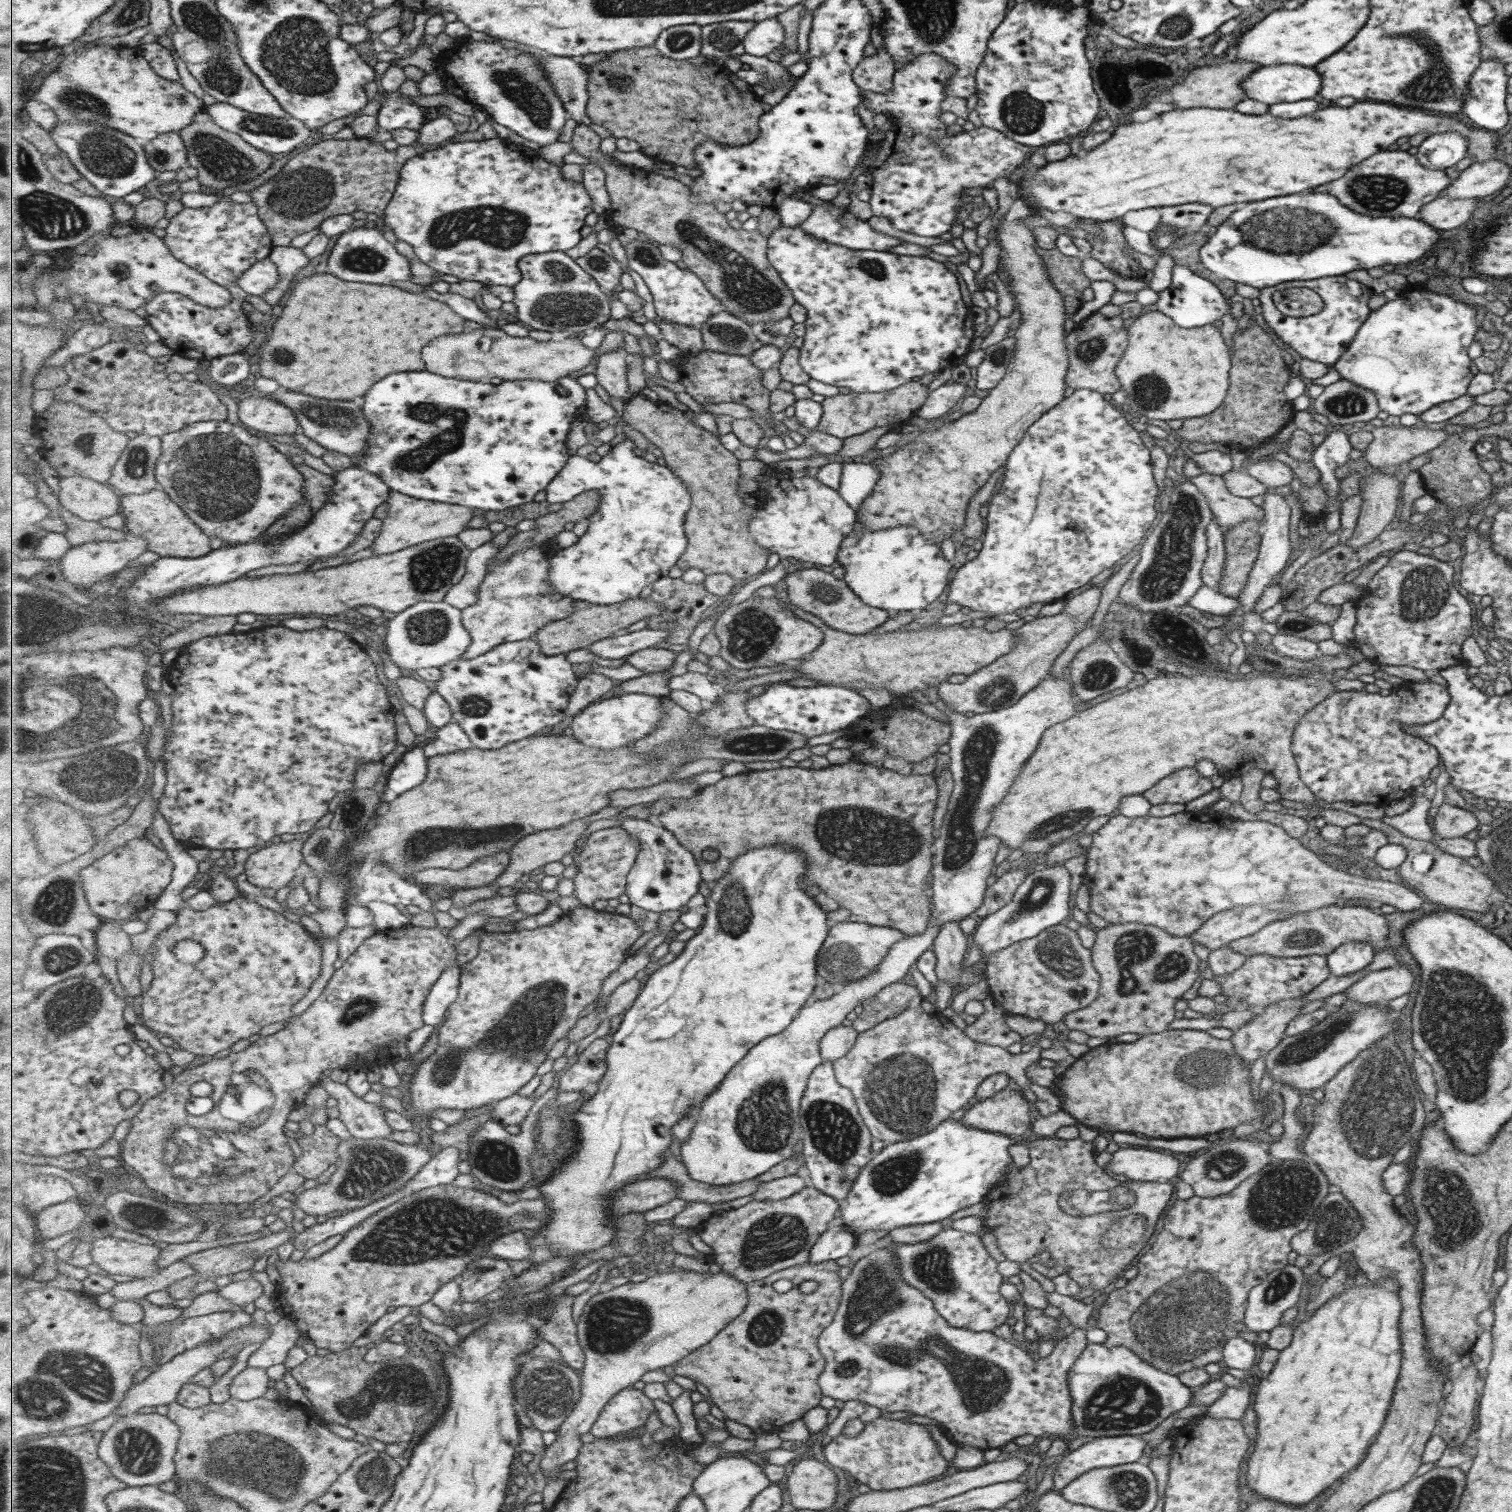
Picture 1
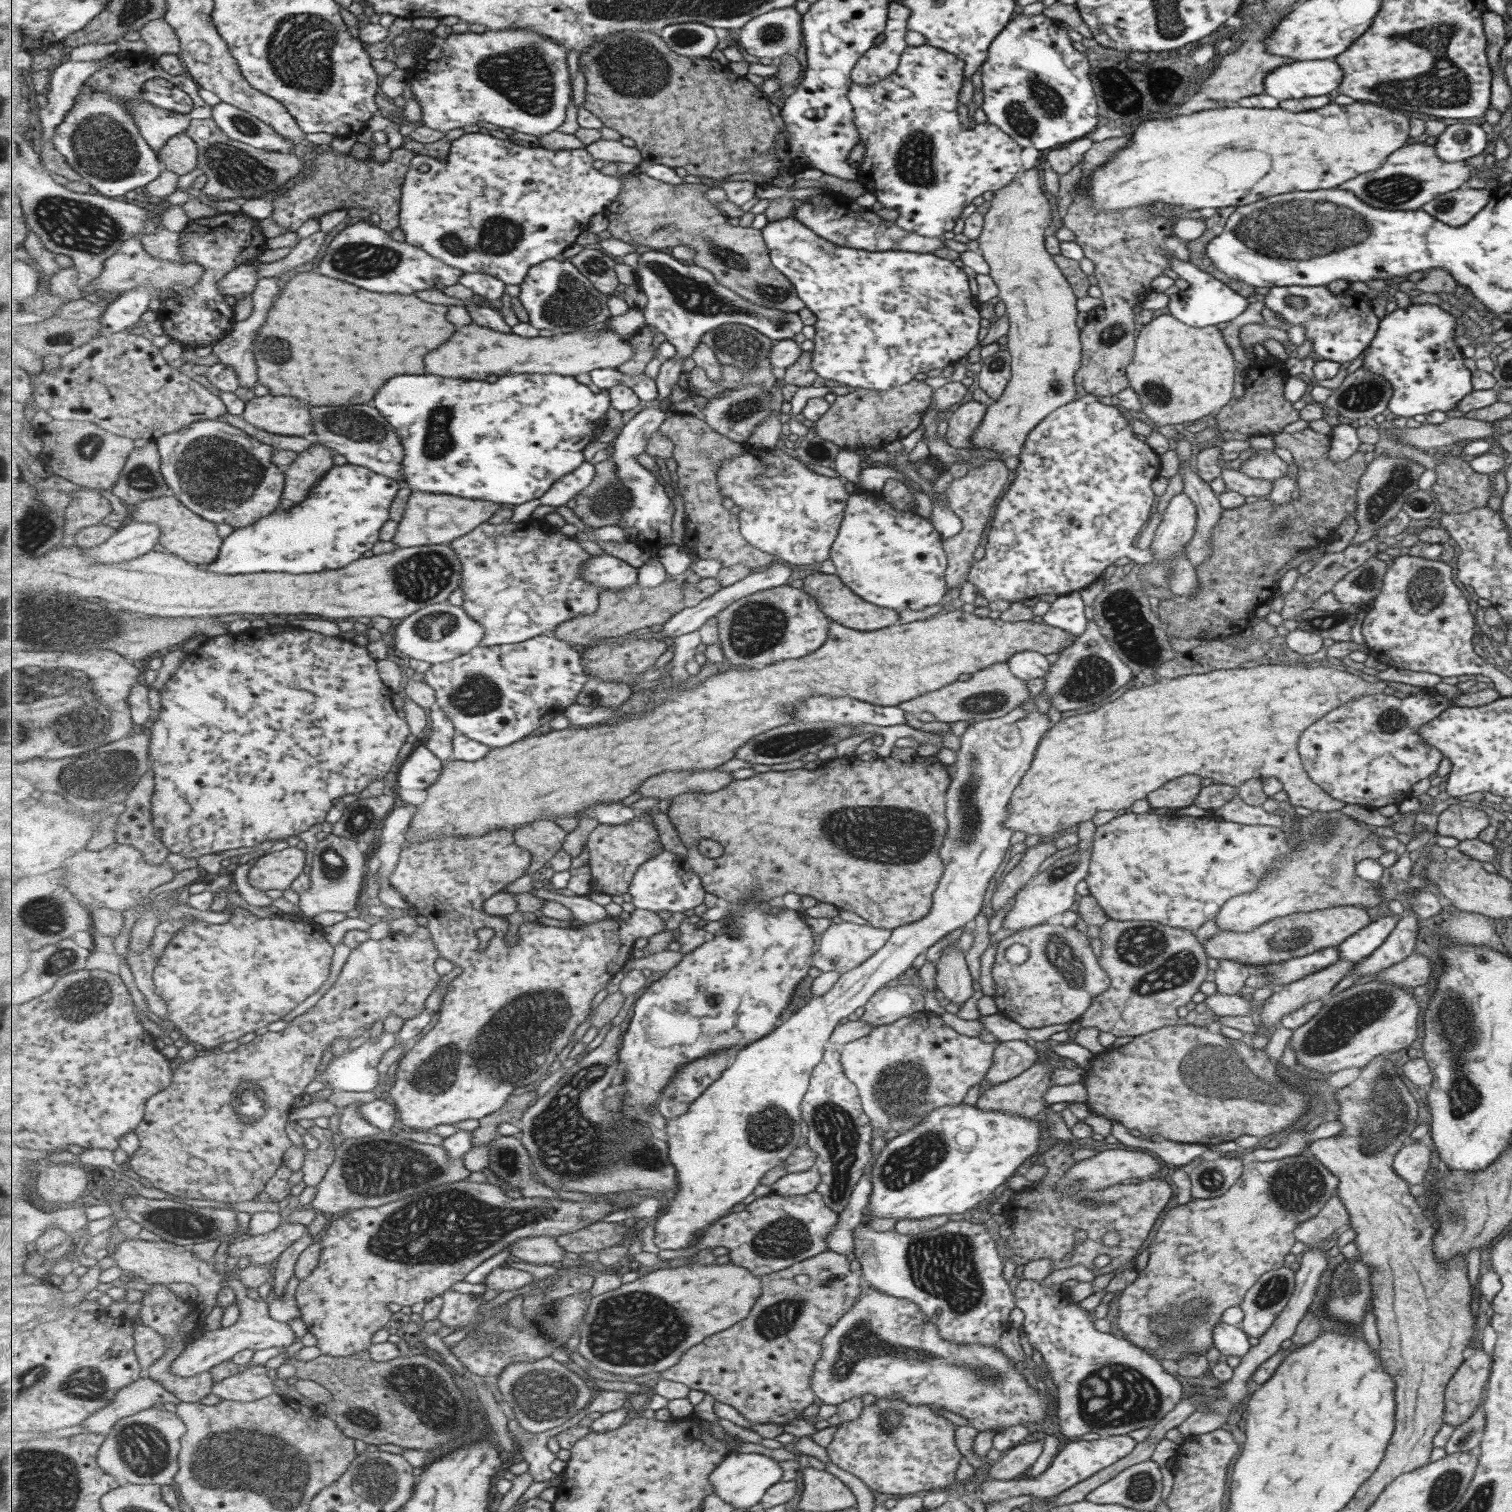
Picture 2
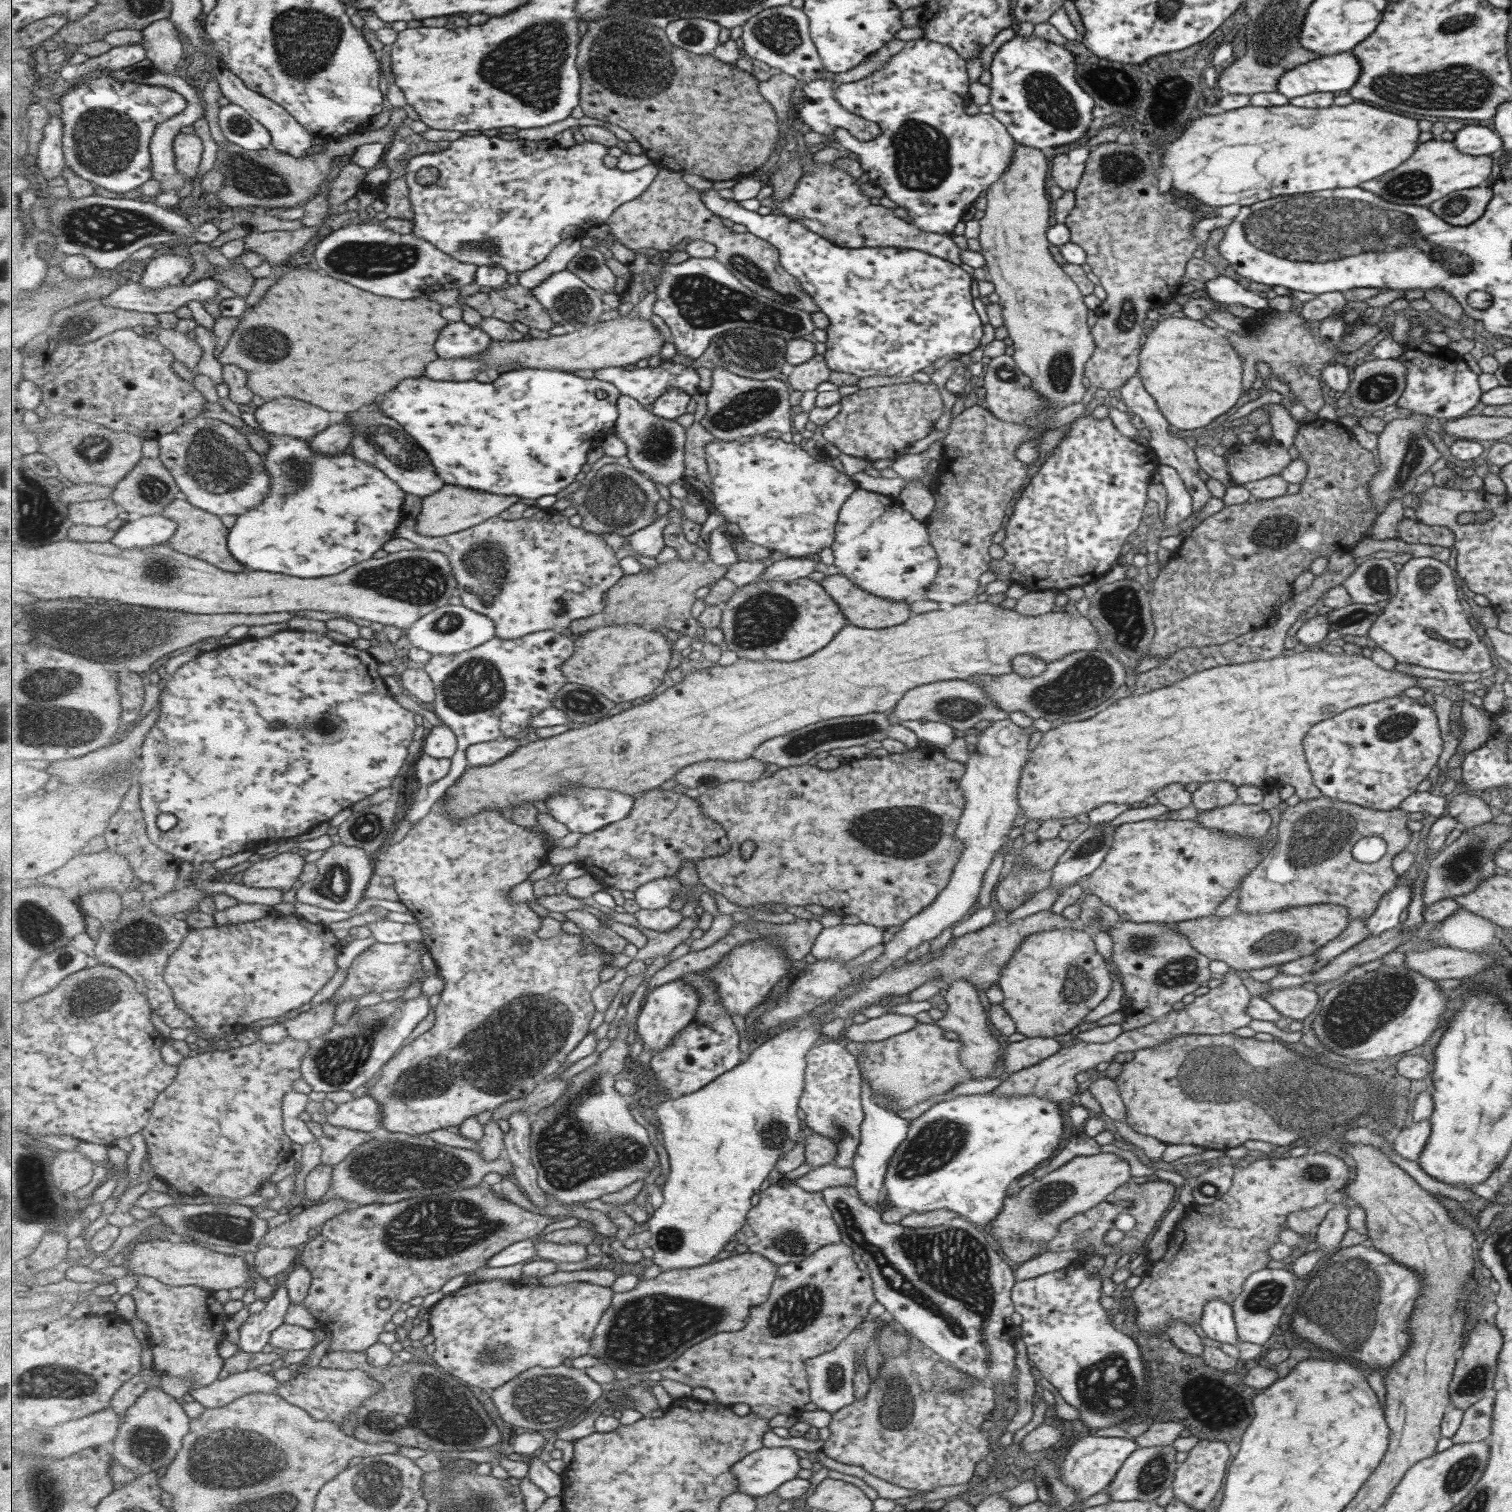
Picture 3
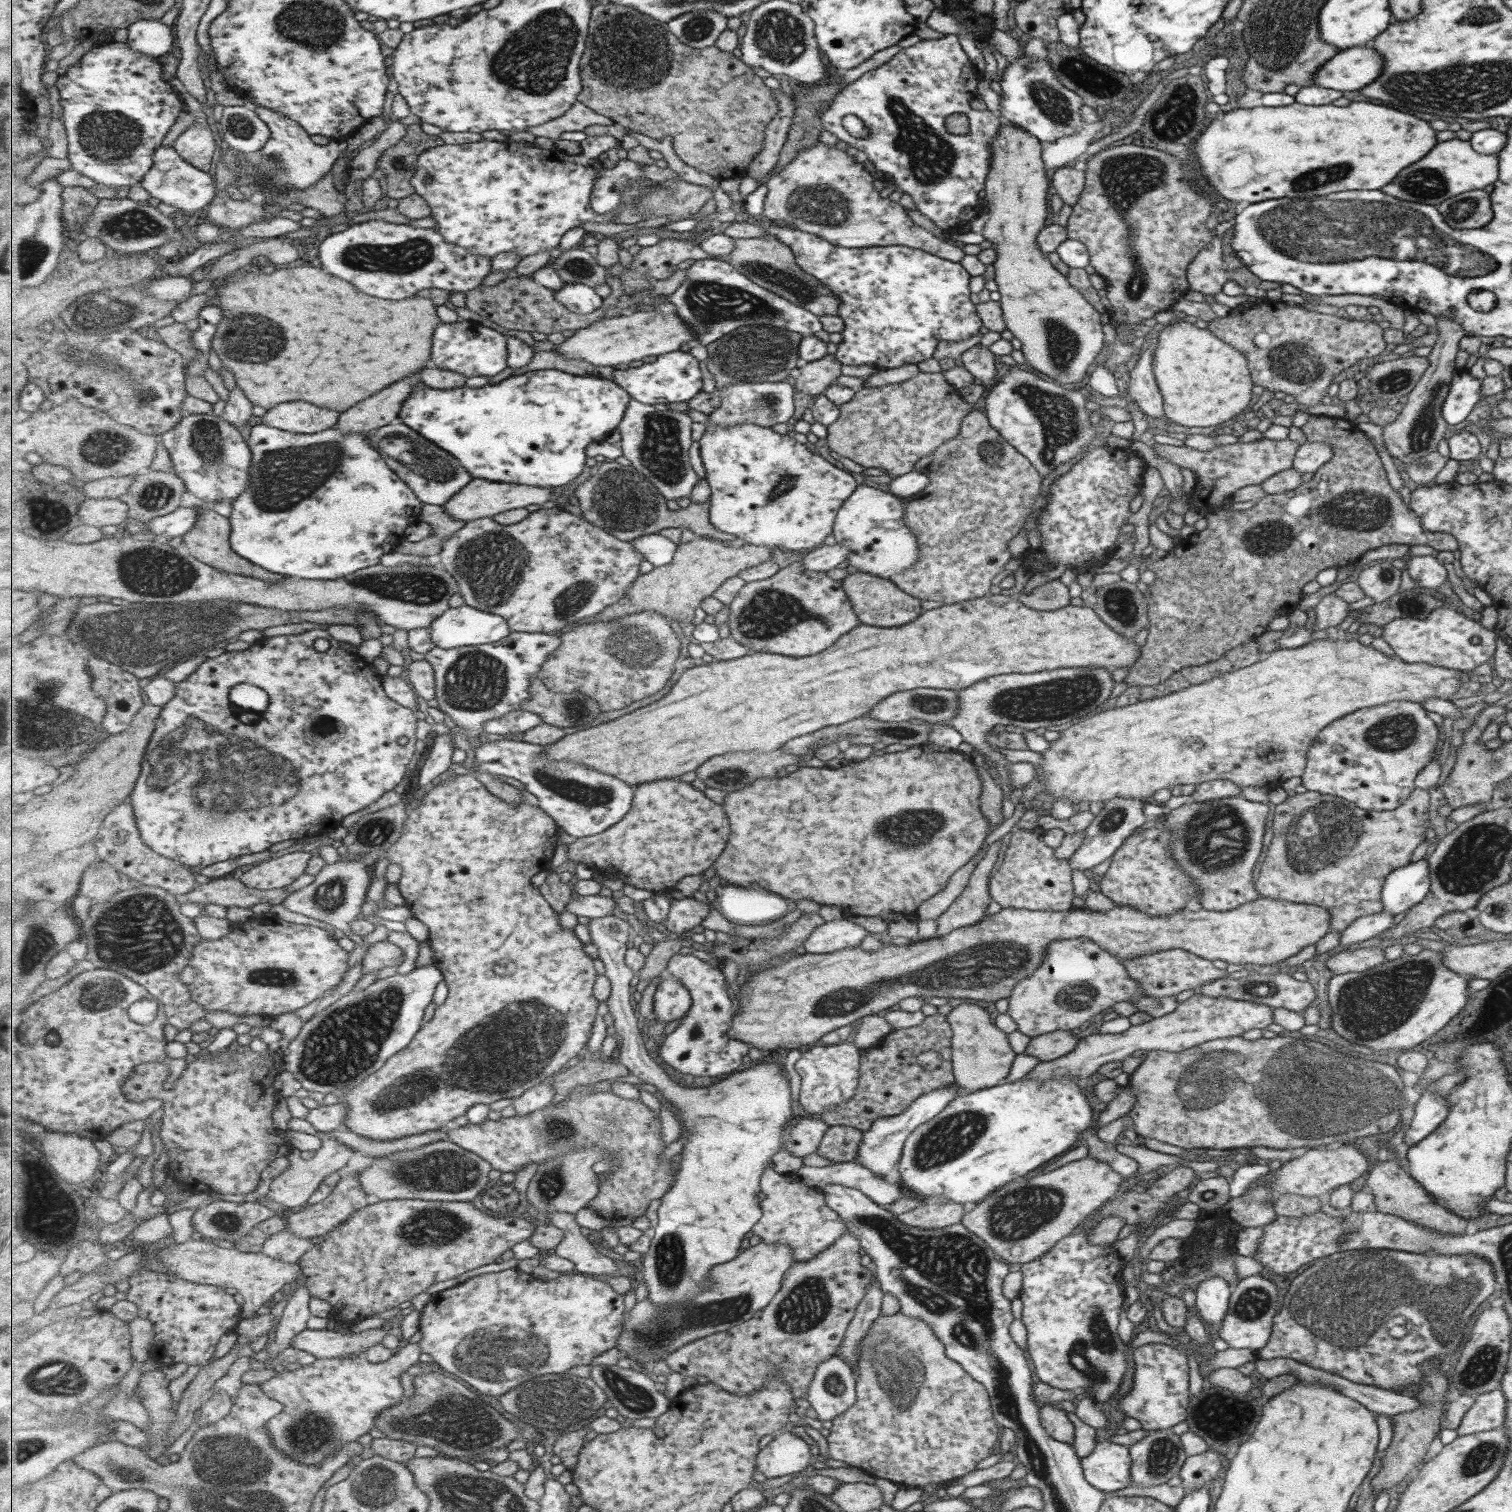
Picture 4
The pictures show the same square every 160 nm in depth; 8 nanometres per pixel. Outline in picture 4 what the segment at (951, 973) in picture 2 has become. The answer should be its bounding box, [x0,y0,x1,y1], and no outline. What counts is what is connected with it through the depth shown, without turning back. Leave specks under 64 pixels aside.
[945,1004,1016,1093]

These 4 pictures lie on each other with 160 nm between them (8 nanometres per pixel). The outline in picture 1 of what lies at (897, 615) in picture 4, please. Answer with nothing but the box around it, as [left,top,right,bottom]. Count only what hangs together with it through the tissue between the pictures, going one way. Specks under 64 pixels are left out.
[784,567,890,635]

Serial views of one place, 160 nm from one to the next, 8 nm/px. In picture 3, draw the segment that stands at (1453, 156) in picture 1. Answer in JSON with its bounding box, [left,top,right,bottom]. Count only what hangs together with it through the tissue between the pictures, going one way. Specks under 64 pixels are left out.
[1453,125,1502,156]

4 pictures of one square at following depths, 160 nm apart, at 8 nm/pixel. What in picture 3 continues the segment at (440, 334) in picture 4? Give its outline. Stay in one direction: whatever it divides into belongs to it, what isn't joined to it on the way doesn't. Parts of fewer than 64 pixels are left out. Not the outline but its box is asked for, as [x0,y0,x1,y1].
[436,322,492,359]

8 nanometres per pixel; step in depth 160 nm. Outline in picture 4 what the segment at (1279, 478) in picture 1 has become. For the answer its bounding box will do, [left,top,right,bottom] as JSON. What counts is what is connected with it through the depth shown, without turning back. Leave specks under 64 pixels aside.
[1152,437,1299,512]

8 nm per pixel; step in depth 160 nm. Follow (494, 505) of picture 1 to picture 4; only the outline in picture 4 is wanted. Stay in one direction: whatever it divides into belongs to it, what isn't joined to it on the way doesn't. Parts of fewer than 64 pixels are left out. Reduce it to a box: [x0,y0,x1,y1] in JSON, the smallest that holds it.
[399,370,632,489]

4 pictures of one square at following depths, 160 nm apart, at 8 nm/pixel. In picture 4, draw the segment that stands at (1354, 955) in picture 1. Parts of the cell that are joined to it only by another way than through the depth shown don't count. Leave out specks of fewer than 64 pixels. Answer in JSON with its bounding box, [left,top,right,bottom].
[1382,859,1429,915]

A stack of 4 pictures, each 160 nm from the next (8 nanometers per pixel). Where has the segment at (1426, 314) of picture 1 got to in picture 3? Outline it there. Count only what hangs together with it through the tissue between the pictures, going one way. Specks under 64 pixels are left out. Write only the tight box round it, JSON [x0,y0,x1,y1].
[1394,322,1482,421]

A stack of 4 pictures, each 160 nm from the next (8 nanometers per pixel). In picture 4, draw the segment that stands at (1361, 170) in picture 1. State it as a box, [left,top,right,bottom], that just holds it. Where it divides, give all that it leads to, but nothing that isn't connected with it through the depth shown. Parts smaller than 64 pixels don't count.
[1381,140,1498,206]

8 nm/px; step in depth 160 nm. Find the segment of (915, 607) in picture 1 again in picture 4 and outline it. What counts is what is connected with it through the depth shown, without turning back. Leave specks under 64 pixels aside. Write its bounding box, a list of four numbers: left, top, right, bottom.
[833,485,917,579]

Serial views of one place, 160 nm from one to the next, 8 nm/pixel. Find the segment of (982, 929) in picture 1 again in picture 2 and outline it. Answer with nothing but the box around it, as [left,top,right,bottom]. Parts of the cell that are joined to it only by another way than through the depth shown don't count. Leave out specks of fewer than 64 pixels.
[1001,849,1090,932]

